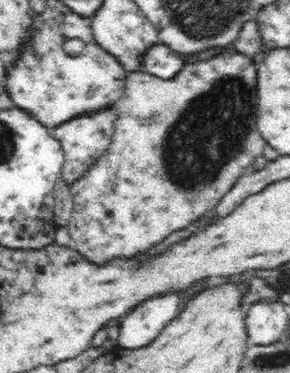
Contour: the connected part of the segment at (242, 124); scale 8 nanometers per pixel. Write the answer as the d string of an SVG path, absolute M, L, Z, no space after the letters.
M223 52L221 55L215 55L207 61L197 61L185 65L173 79L161 79L155 75L145 75L143 71L127 71L125 76L124 94L117 103L117 115L121 117L115 123L115 133L113 141L107 146L107 151L97 159L95 165L84 173L77 181L71 185L71 195L73 196L73 209L70 218L66 223L66 228L71 239L71 245L75 251L78 251L90 263L97 266L105 266L105 263L113 262L113 259L130 259L137 253L147 251L155 243L163 241L171 233L189 227L193 221L197 221L206 211L212 210L232 189L237 180L245 175L254 173L253 162L255 157L262 155L265 149L265 141L261 133L257 131L257 67L253 59L241 54L241 52Z

